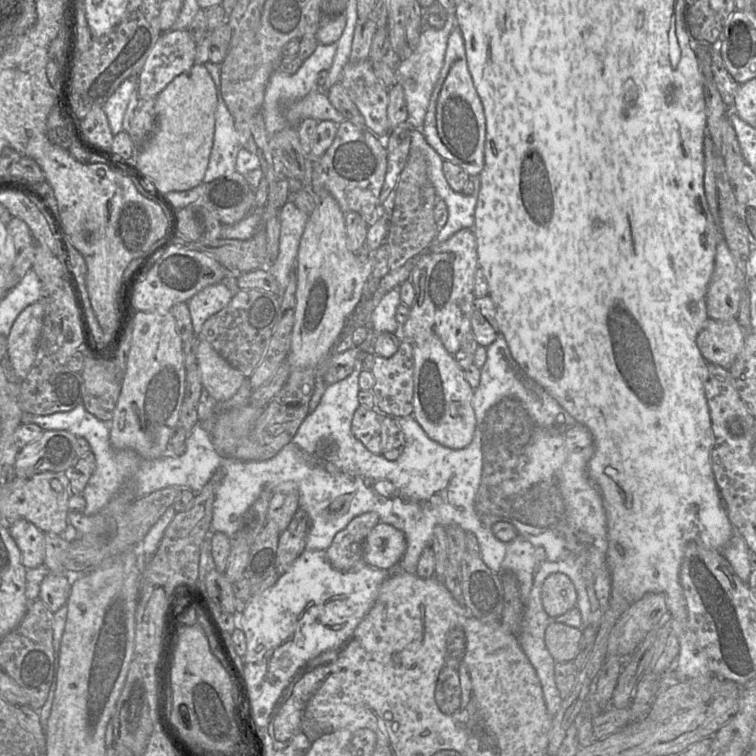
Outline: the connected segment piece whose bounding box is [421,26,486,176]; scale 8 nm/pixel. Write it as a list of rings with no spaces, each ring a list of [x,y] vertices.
[[[458,26],[454,27],[448,38],[444,64],[433,89],[421,132],[443,160],[459,165],[469,176],[480,176],[485,165],[486,116],[468,67],[464,39]]]

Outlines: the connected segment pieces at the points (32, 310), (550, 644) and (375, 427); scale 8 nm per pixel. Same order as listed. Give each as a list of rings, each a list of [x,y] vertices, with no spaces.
[[[35,302],[17,316],[7,336],[7,357],[21,380],[25,379],[34,363],[43,319],[43,304]]]
[[[551,623],[545,631],[545,645],[556,663],[573,661],[579,650],[583,629]]]
[[[361,405],[356,409],[351,423],[353,435],[372,453],[381,455],[382,415],[377,409]]]

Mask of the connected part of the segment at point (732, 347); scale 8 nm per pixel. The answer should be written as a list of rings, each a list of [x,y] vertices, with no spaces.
[[[708,318],[697,335],[697,347],[707,363],[729,370],[741,352],[746,336],[736,318],[727,321]]]

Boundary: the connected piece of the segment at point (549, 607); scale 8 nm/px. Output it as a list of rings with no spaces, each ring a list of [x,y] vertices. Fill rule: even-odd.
[[[553,573],[542,584],[541,599],[545,612],[557,617],[576,607],[577,592],[567,575]]]

